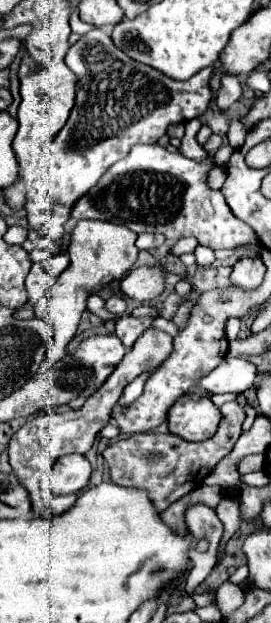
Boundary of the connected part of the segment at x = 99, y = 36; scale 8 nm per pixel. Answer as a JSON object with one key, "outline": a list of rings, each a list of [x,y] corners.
{"outline":[[[94,30],[86,36],[82,36],[80,42],[70,46],[70,50],[66,54],[66,64],[78,78],[76,104],[70,112],[66,126],[54,136],[54,140],[50,140],[42,148],[42,158],[36,168],[36,178],[26,190],[26,204],[24,204],[28,224],[40,236],[46,236],[54,242],[62,240],[62,236],[66,234],[64,224],[68,222],[74,204],[84,194],[88,194],[90,188],[94,188],[100,182],[100,178],[106,174],[106,170],[114,162],[122,160],[134,144],[156,144],[166,134],[170,124],[188,122],[206,112],[208,102],[210,102],[208,82],[212,76],[212,68],[204,68],[204,72],[198,72],[196,76],[192,76],[190,80],[184,80],[184,82],[168,78],[162,72],[148,68],[140,62],[134,62],[130,56],[120,52],[120,48],[116,48],[110,42],[110,36],[102,30]]]}

